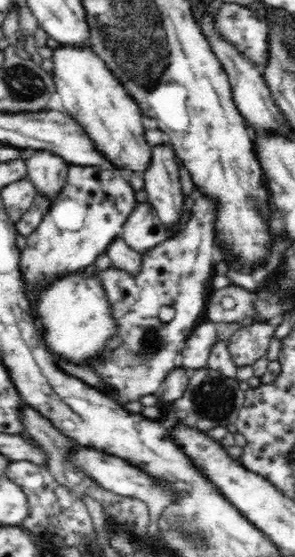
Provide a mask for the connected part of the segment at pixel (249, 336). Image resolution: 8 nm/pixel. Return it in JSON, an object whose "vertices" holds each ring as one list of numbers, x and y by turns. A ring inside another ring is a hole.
{"vertices":[[268,321,242,325,227,343,233,364,237,368,247,367,247,365,253,365,257,359,265,357,275,330,275,326]]}

